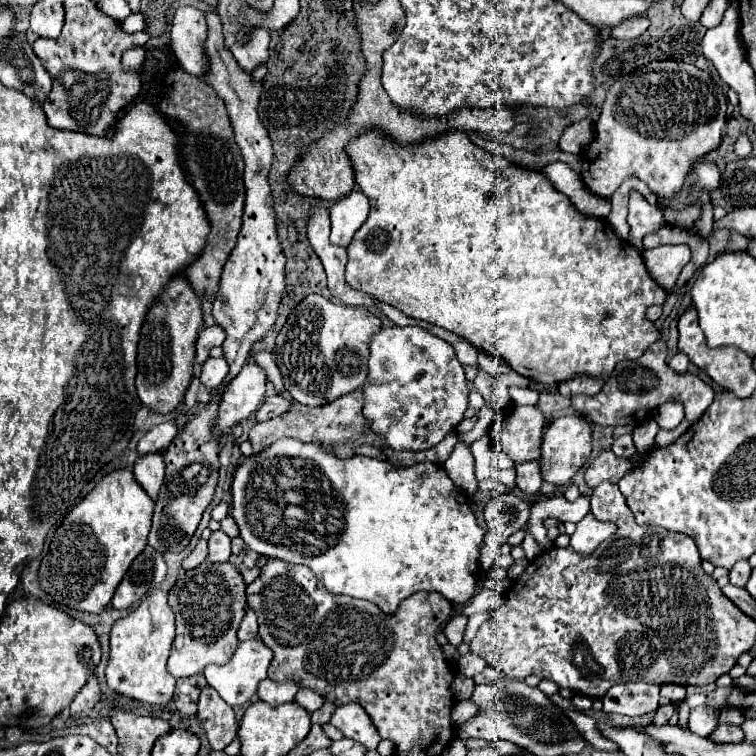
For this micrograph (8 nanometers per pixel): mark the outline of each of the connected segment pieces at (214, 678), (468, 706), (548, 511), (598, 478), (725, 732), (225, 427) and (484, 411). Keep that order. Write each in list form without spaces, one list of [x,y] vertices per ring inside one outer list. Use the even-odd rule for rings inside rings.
[[[246,640],[246,642],[240,642],[234,656],[226,662],[226,664],[210,664],[204,668],[204,676],[208,680],[208,684],[212,688],[218,690],[218,694],[230,704],[230,706],[238,706],[238,704],[246,704],[250,702],[250,698],[256,694],[256,688],[258,688],[258,682],[264,680],[268,674],[268,666],[270,666],[270,660],[272,660],[272,652],[270,648],[260,640]]]
[[[460,700],[460,702],[456,702],[454,712],[452,712],[454,726],[464,724],[466,720],[470,720],[470,718],[476,716],[476,714],[478,714],[478,706],[474,704],[474,700]]]
[[[552,496],[548,500],[540,500],[534,504],[534,512],[530,516],[530,524],[526,526],[528,532],[532,532],[538,538],[540,522],[544,518],[556,516],[562,522],[580,522],[590,512],[590,498],[580,496],[574,502],[568,502],[564,496]]]
[[[606,449],[586,468],[584,480],[590,488],[596,488],[600,482],[618,482],[632,470],[631,460],[617,457],[611,449]]]
[[[720,724],[716,726],[716,730],[710,734],[712,740],[718,740],[718,742],[742,742],[744,740],[744,734],[740,730],[740,726],[726,726],[726,724]]]
[[[246,362],[240,374],[226,386],[218,422],[214,426],[216,432],[226,434],[234,424],[248,418],[258,410],[266,392],[266,372],[256,362]]]
[[[484,404],[484,406],[480,408],[480,412],[478,412],[478,422],[476,422],[476,426],[474,426],[470,432],[466,432],[466,434],[458,434],[458,442],[464,440],[464,442],[472,444],[472,442],[478,440],[480,436],[484,436],[484,434],[490,430],[492,418],[494,418],[494,408],[492,408],[490,404]]]

